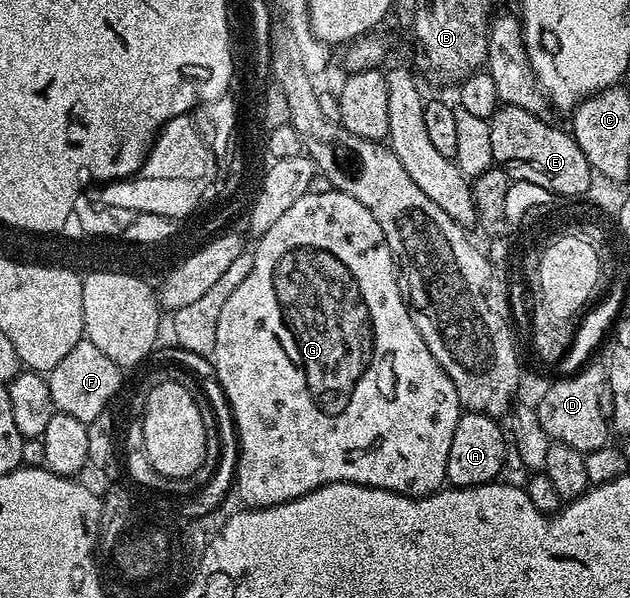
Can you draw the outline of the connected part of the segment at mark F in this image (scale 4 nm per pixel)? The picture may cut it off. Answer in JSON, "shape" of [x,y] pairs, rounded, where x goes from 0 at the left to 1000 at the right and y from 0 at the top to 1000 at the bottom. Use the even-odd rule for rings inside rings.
{"shape":[[[130,570],[87,610],[84,619],[76,622],[75,632],[81,651],[81,671],[86,682],[98,694],[111,694],[124,701],[127,707],[138,709],[149,697],[168,692],[173,672],[186,661],[192,647],[194,615],[170,597],[170,590],[144,572]]]}

